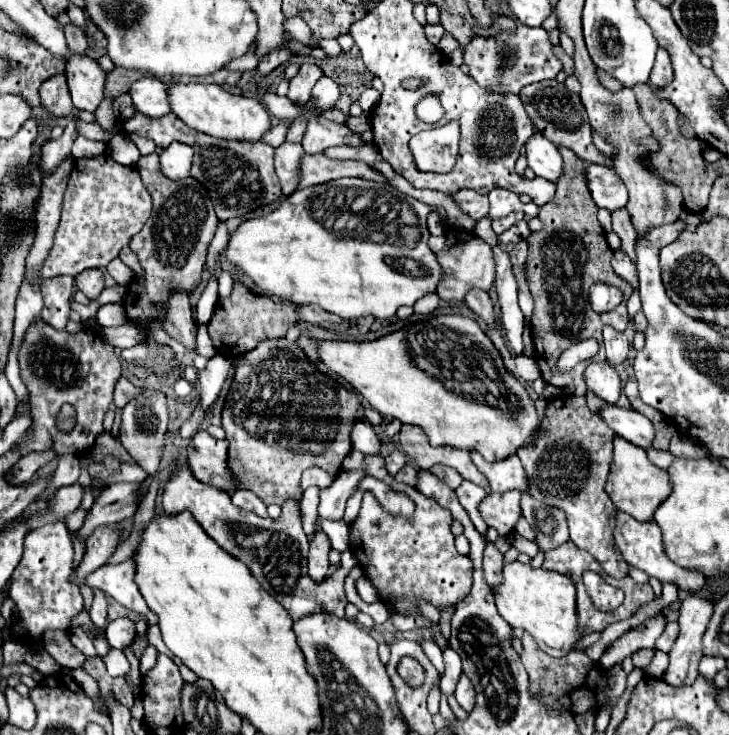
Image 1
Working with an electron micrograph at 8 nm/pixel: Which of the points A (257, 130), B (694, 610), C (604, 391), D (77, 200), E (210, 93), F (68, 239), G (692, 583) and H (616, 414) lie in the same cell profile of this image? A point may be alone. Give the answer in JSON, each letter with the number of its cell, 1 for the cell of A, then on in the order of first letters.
{"A":1,"B":2,"C":3,"D":4,"E":1,"F":4,"G":5,"H":6}

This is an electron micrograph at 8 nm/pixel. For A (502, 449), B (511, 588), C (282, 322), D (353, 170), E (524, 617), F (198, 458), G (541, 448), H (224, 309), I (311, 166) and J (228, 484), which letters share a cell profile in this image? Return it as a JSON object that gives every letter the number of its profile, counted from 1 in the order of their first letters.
{"A":1,"B":2,"C":3,"D":4,"E":2,"F":5,"G":6,"H":3,"I":4,"J":5}

